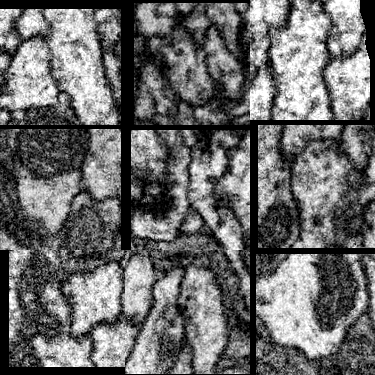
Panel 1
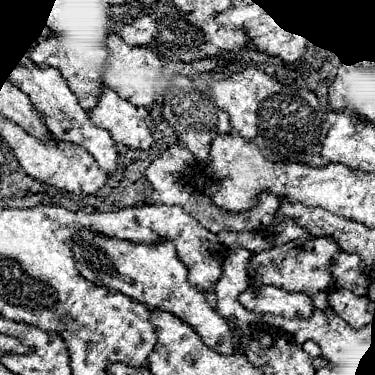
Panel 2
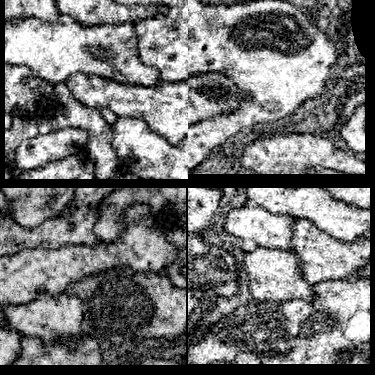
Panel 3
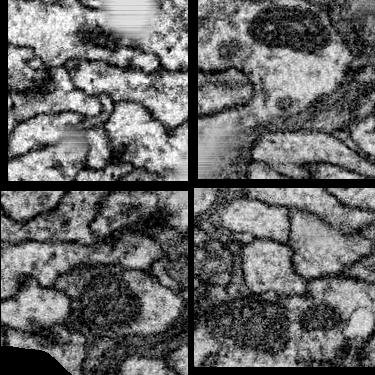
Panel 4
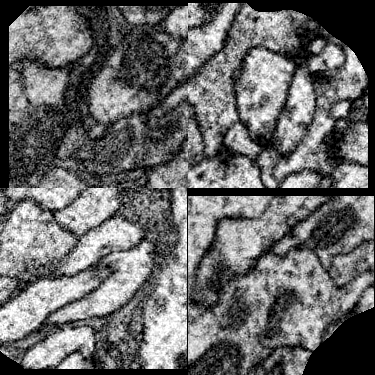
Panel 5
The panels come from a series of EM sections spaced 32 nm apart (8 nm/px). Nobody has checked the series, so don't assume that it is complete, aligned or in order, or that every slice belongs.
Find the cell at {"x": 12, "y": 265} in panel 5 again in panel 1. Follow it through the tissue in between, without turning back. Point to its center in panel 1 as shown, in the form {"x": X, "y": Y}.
{"x": 113, "y": 345}

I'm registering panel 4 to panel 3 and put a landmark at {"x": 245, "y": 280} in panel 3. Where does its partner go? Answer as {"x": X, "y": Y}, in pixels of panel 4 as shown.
{"x": 244, "y": 272}

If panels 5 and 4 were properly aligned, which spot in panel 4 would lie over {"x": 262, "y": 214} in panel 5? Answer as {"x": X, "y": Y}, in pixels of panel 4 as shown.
{"x": 135, "y": 99}

